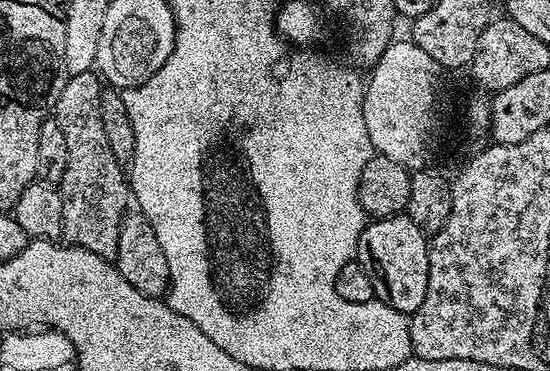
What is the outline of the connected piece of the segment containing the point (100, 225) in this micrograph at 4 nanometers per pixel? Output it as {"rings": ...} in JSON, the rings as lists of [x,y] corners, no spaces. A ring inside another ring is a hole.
{"rings":[[[94,70],[69,75],[56,100],[52,116],[60,124],[64,140],[68,143],[68,168],[64,168],[60,183],[64,200],[62,238],[69,245],[114,260],[118,256],[120,224],[128,213],[126,205],[131,205],[132,195],[123,163],[116,160],[100,120],[103,89],[103,79]]]}

